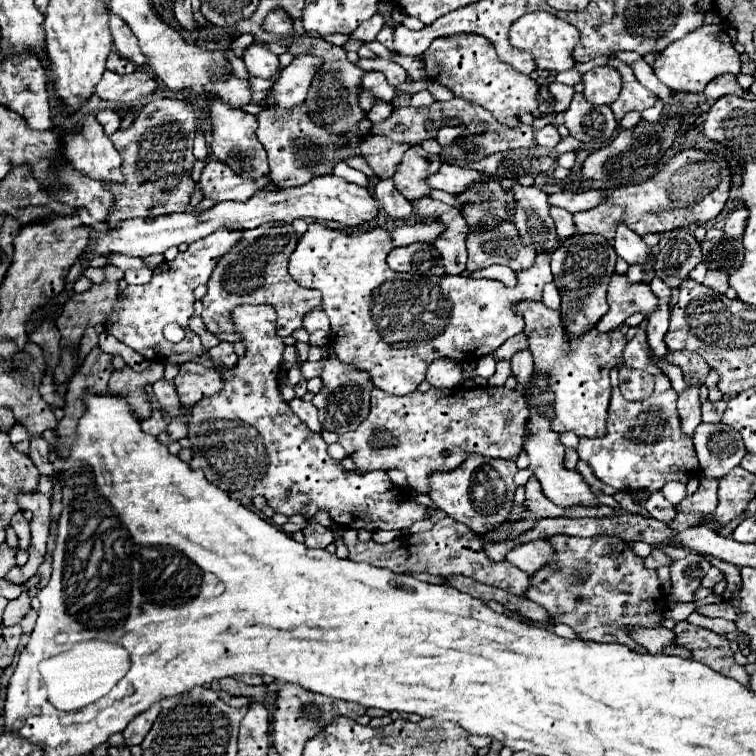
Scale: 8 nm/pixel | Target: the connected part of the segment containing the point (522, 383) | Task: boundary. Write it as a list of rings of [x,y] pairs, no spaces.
[[[528,349],[518,351],[518,353],[512,357],[510,365],[512,365],[512,375],[516,377],[516,383],[518,383],[518,385],[516,385],[516,393],[526,395],[526,387],[528,387],[528,383],[532,381],[532,375],[534,375],[534,363],[532,363],[530,351],[528,351]]]

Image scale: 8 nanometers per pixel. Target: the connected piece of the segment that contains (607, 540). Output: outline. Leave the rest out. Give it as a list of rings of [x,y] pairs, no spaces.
[[[554,535],[550,537],[552,547],[558,549],[558,561],[542,567],[534,577],[530,577],[530,587],[526,591],[526,597],[534,603],[540,603],[548,615],[552,615],[552,623],[564,623],[574,629],[574,633],[584,641],[600,641],[600,643],[624,643],[632,651],[644,653],[644,647],[640,647],[628,627],[660,627],[660,619],[664,619],[664,595],[660,581],[656,577],[656,571],[648,571],[644,567],[644,559],[634,555],[630,545],[626,545],[622,539],[598,535],[590,539],[580,537],[566,537],[566,535]]]

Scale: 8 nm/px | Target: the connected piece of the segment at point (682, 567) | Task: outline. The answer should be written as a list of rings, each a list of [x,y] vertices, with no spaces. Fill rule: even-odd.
[[[688,555],[686,559],[672,561],[670,575],[672,575],[672,601],[692,601],[692,593],[700,587],[700,581],[710,569],[710,561],[704,555]]]

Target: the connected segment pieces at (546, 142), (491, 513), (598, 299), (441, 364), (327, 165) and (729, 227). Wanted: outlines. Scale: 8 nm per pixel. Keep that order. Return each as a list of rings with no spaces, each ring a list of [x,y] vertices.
[[[546,125],[546,127],[534,131],[534,141],[542,147],[552,149],[552,147],[556,147],[556,143],[560,143],[560,135],[558,135],[554,125]]]
[[[470,455],[456,471],[436,471],[428,479],[428,497],[448,517],[468,525],[474,533],[484,535],[504,523],[514,505],[514,473],[518,471],[514,461],[508,459],[484,459],[484,455]]]
[[[576,233],[568,239],[562,239],[562,245],[552,251],[552,273],[554,285],[562,295],[562,321],[570,335],[582,335],[592,329],[596,321],[608,311],[606,289],[608,277],[614,273],[614,263],[618,255],[608,239],[602,235],[582,235]]]
[[[438,359],[434,363],[428,365],[428,371],[426,371],[426,381],[432,385],[432,387],[456,387],[462,379],[462,367],[460,363],[452,361],[452,359]]]
[[[304,103],[290,111],[262,111],[256,135],[268,153],[270,175],[278,187],[298,187],[314,177],[328,175],[336,163],[336,147],[344,147],[346,143],[344,137],[336,137],[314,125]]]
[[[744,207],[734,209],[734,211],[730,213],[730,217],[726,219],[726,223],[724,223],[724,233],[726,233],[728,237],[740,237],[740,235],[744,233],[746,217],[748,217],[748,213],[746,213]]]

